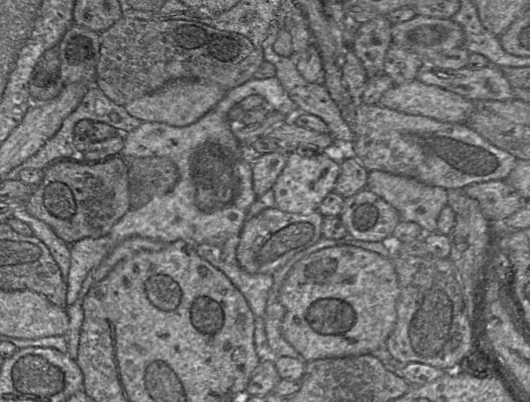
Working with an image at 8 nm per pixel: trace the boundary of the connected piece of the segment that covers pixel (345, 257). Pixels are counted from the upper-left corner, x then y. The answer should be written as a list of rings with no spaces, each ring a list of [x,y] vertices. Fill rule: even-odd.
[[[350,245],[321,249],[297,261],[281,287],[279,296],[284,308],[281,322],[283,337],[305,362],[370,354],[379,347],[386,347],[386,339],[397,320],[399,294],[400,287],[393,260]]]

